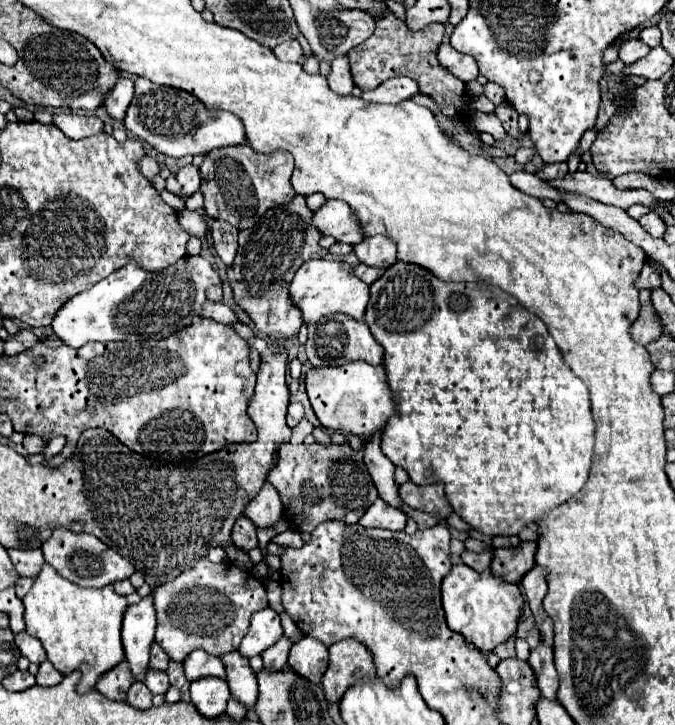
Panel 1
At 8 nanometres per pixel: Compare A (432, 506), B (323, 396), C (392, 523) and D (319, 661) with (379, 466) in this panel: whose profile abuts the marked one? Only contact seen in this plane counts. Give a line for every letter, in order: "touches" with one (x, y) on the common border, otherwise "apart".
A: touches (399, 494)
B: touches (372, 434)
C: touches (390, 504)
D: apart

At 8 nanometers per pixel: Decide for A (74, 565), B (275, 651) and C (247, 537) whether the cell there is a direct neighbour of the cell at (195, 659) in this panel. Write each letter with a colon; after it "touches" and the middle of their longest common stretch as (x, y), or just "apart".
A: apart
B: apart
C: apart

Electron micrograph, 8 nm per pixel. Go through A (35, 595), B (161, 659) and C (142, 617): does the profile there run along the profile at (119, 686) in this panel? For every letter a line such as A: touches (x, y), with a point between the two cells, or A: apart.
A: touches (107, 671)
B: apart
C: touches (129, 669)

